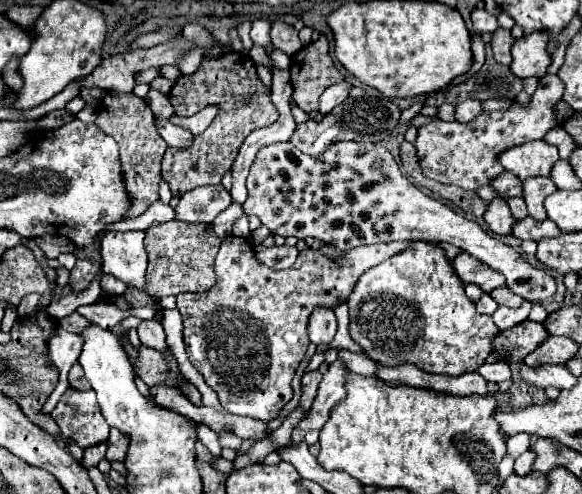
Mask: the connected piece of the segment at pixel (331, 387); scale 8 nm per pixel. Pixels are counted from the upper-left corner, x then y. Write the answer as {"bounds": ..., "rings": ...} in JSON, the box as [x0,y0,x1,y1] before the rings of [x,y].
{"bounds":[292,359,348,441],"rings":[[[336,359],[328,367],[328,371],[324,373],[322,383],[318,387],[318,397],[314,399],[310,415],[298,423],[298,427],[292,433],[292,441],[302,441],[308,431],[322,429],[322,425],[330,417],[330,411],[346,397],[346,389],[344,389],[346,373],[348,373],[348,367],[342,359]]]}

